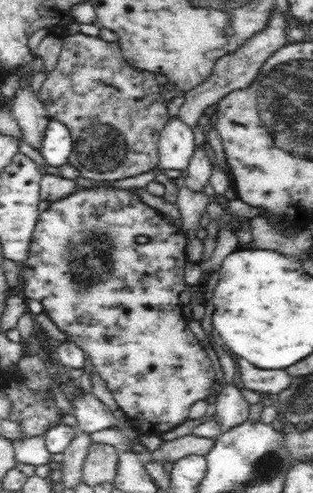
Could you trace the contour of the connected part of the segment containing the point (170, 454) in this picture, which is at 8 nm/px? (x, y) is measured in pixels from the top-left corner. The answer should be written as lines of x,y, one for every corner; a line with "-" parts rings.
188,434
170,441
162,441
158,449
155,449
145,458
150,463
167,463
177,461
190,453
203,456
212,448
214,438
203,438

